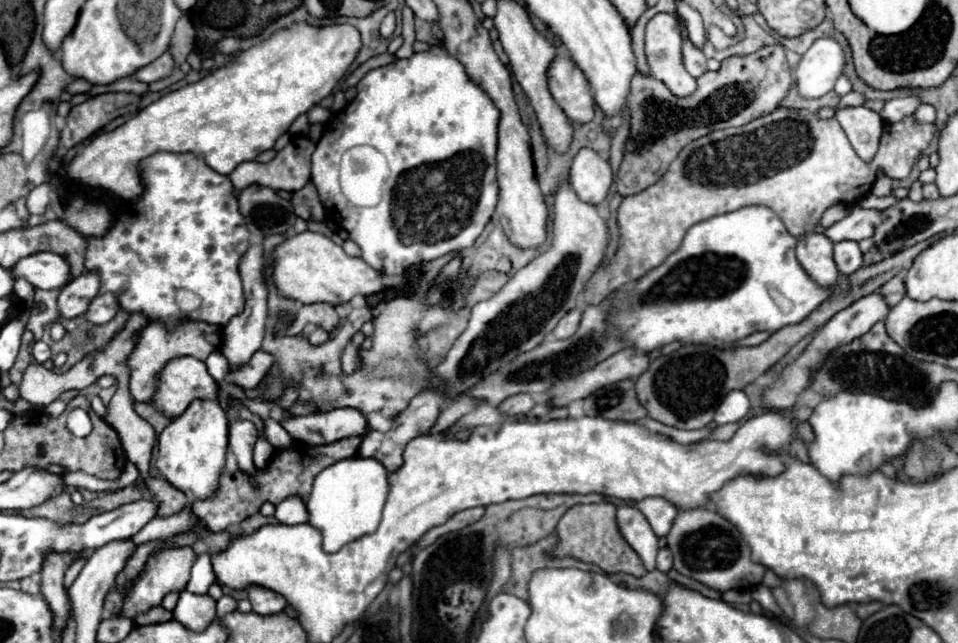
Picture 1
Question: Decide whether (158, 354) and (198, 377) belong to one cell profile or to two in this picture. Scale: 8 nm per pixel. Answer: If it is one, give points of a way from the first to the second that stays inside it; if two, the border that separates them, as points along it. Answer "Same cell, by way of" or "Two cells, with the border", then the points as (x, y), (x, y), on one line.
Two cells, with the border (151, 402), (153, 392), (156, 392), (157, 389), (158, 373), (170, 359), (192, 356), (200, 361), (205, 361)

